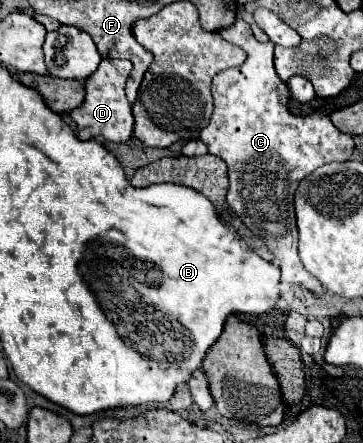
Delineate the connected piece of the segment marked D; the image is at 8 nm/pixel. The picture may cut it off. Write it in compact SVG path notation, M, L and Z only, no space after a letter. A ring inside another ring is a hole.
M104 58L98 66L98 70L86 78L86 98L84 102L70 112L70 118L76 122L78 126L77 137L86 141L96 136L102 136L110 142L126 142L132 136L134 130L134 118L132 118L132 106L126 100L124 94L124 84L126 78L132 72L132 64L130 60L112 60L112 58Z

